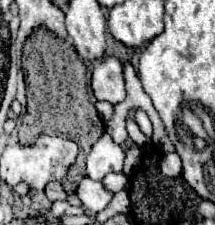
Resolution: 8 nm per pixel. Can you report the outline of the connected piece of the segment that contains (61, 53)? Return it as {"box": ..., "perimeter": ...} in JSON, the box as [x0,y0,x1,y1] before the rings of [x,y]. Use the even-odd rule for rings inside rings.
{"box":[19,27,105,193],"perimeter":[[[39,27],[25,41],[23,71],[27,83],[27,115],[23,117],[23,123],[19,127],[19,141],[23,145],[29,145],[33,143],[33,139],[37,139],[37,135],[61,135],[75,139],[83,155],[77,157],[77,161],[61,181],[67,193],[75,193],[79,181],[85,177],[85,157],[93,143],[97,143],[97,139],[101,139],[105,131],[103,121],[87,95],[85,63],[65,39],[53,35],[45,27]]]}

